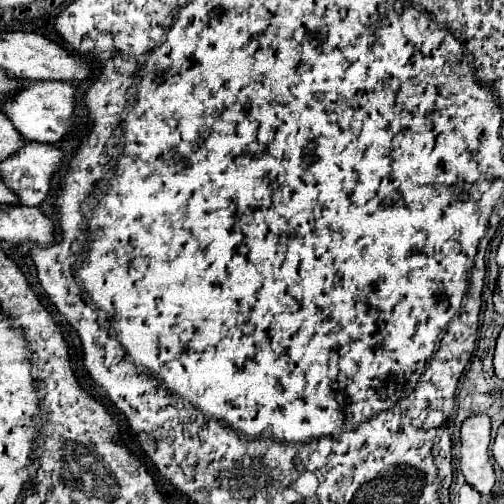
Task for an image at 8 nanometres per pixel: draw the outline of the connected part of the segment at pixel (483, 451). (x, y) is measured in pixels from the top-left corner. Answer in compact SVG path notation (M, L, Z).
M476 414L464 420L460 428L460 468L470 486L480 494L488 494L496 482L488 456L490 418Z

